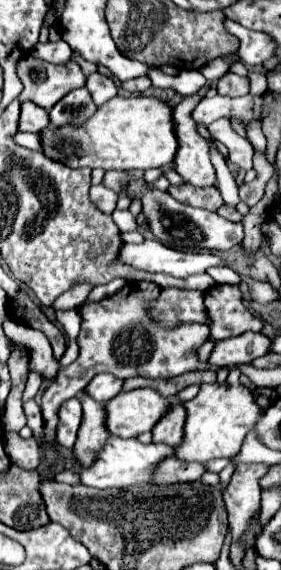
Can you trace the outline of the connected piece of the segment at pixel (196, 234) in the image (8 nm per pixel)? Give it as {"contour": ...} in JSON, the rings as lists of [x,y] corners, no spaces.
{"contour":[[[132,178],[126,184],[128,198],[134,200],[138,198],[142,202],[142,212],[148,224],[148,230],[164,244],[176,248],[176,250],[190,250],[190,248],[204,248],[204,250],[216,250],[216,252],[226,252],[232,246],[240,244],[244,238],[242,224],[234,224],[226,218],[220,218],[216,212],[204,210],[204,208],[194,208],[186,206],[172,196],[168,196],[166,190],[158,188],[148,188],[148,182],[144,178]]]}

